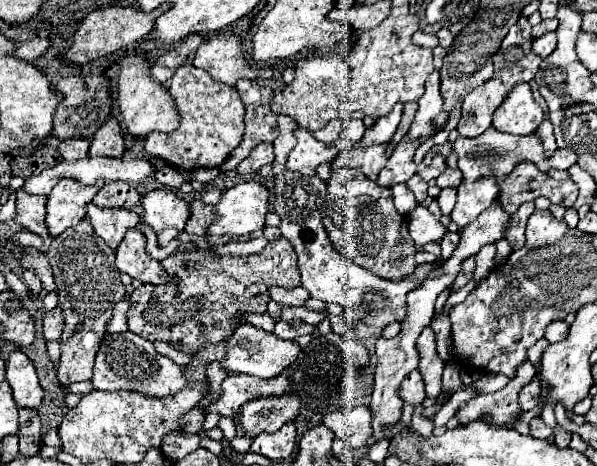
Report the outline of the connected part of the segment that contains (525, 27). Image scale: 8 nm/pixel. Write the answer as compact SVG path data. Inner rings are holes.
M520 18L508 32L508 36L504 38L500 50L494 54L492 62L494 62L494 76L488 84L478 86L476 90L472 90L464 102L462 102L462 116L458 122L458 132L460 136L466 138L476 138L482 132L486 132L492 126L492 114L496 112L496 108L504 102L504 98L510 94L510 90L520 84L520 82L530 82L542 62L542 58L536 58L536 54L532 54L532 36L530 36L530 22L528 18Z

